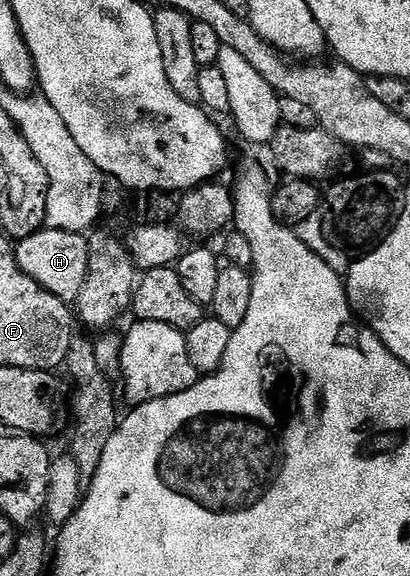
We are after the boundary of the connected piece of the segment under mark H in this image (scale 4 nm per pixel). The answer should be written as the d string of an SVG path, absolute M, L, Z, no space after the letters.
M42 228L16 243L17 267L47 292L59 296L67 304L76 303L87 280L90 239L84 233L55 231Z

